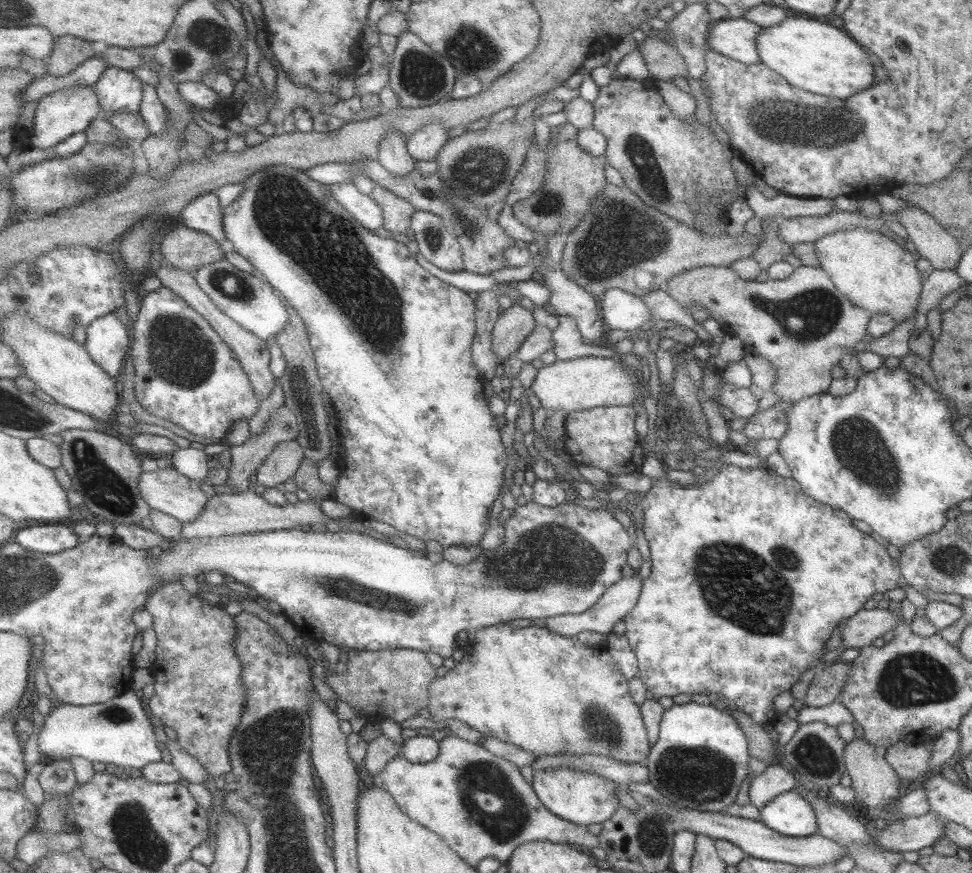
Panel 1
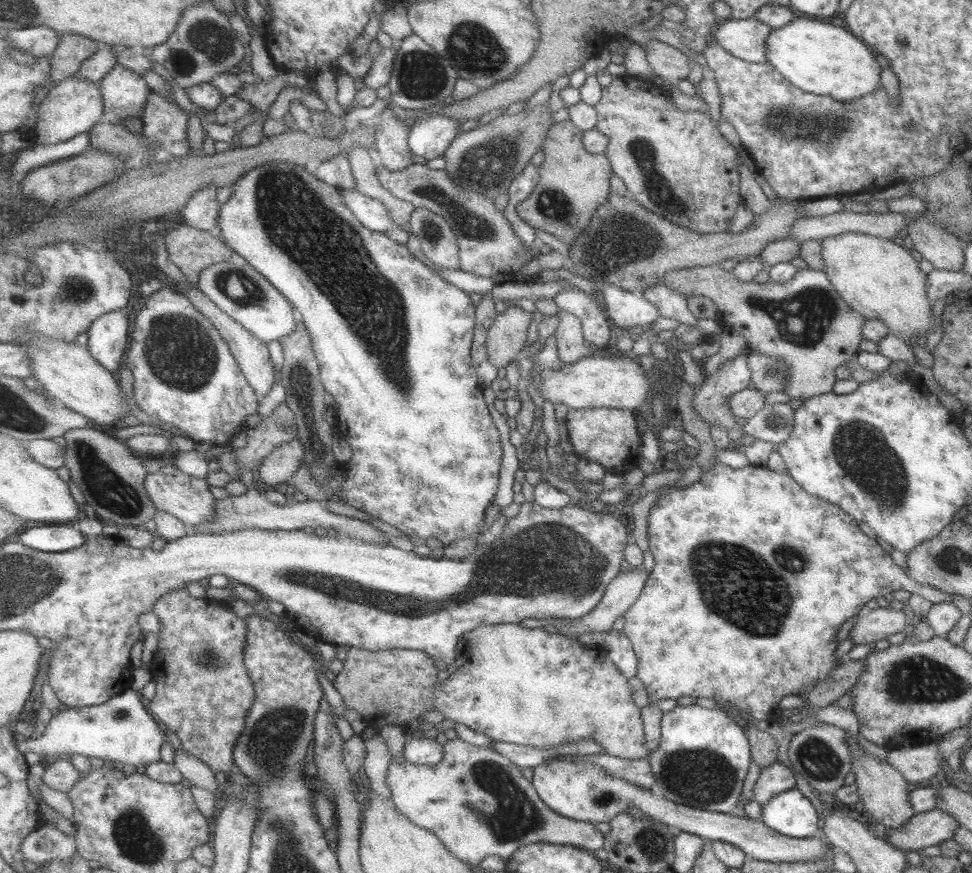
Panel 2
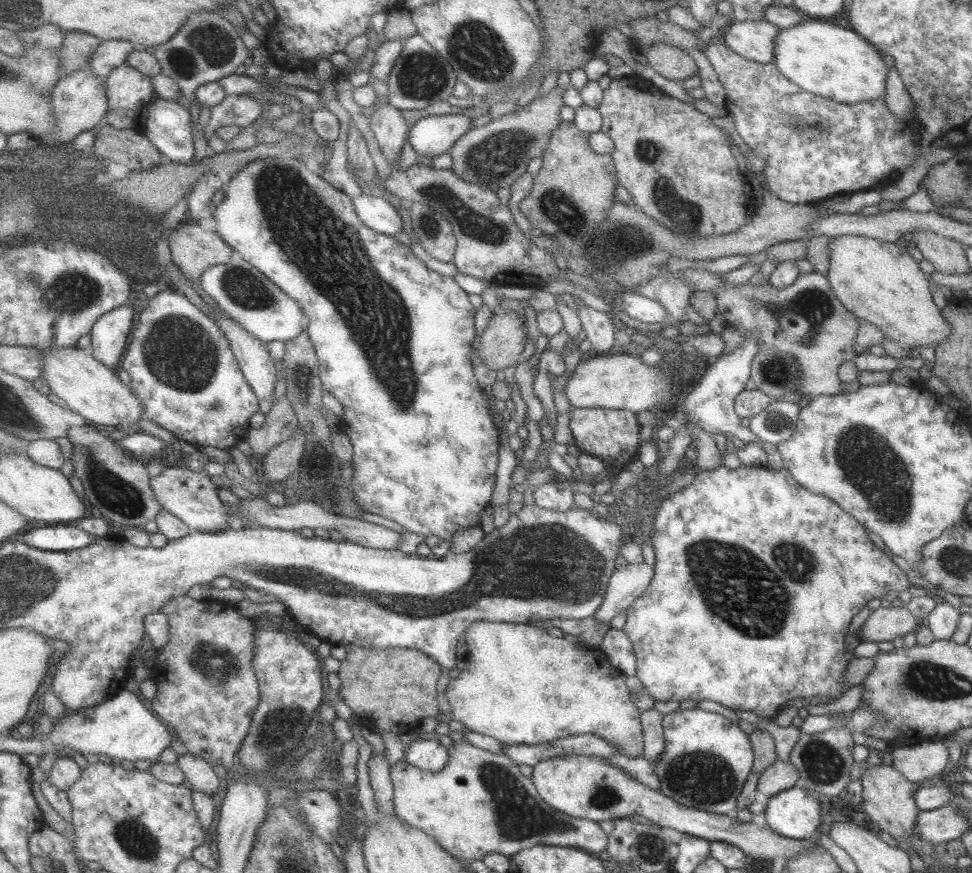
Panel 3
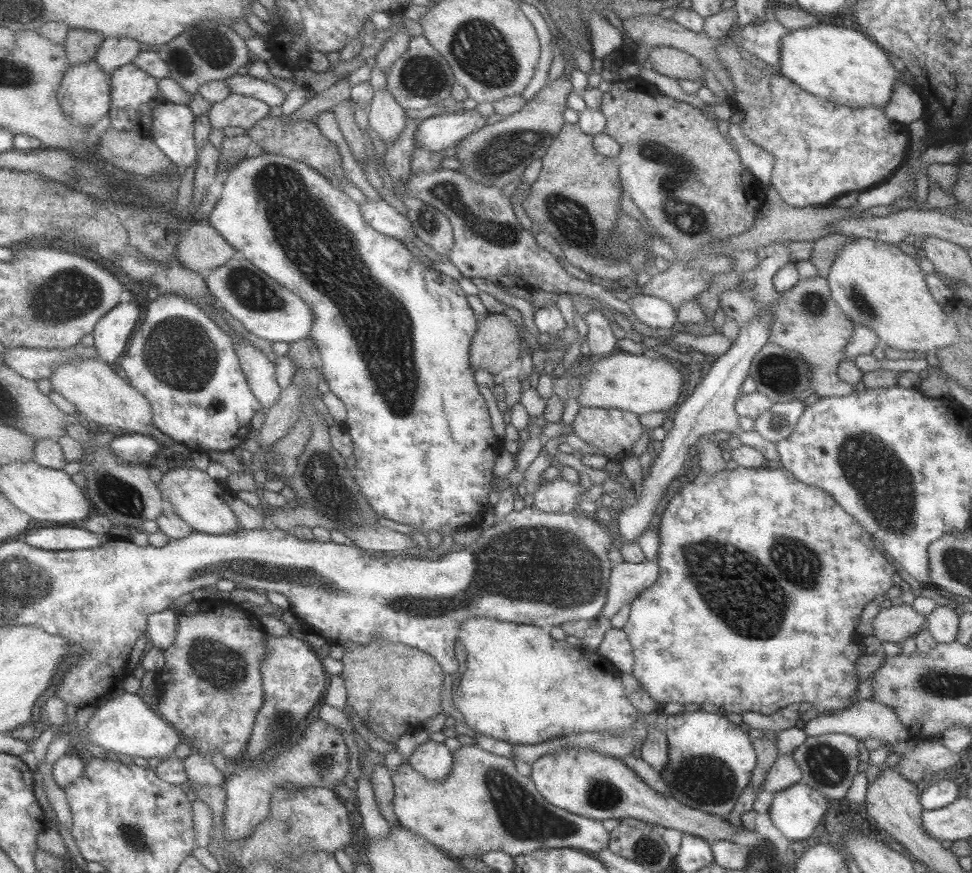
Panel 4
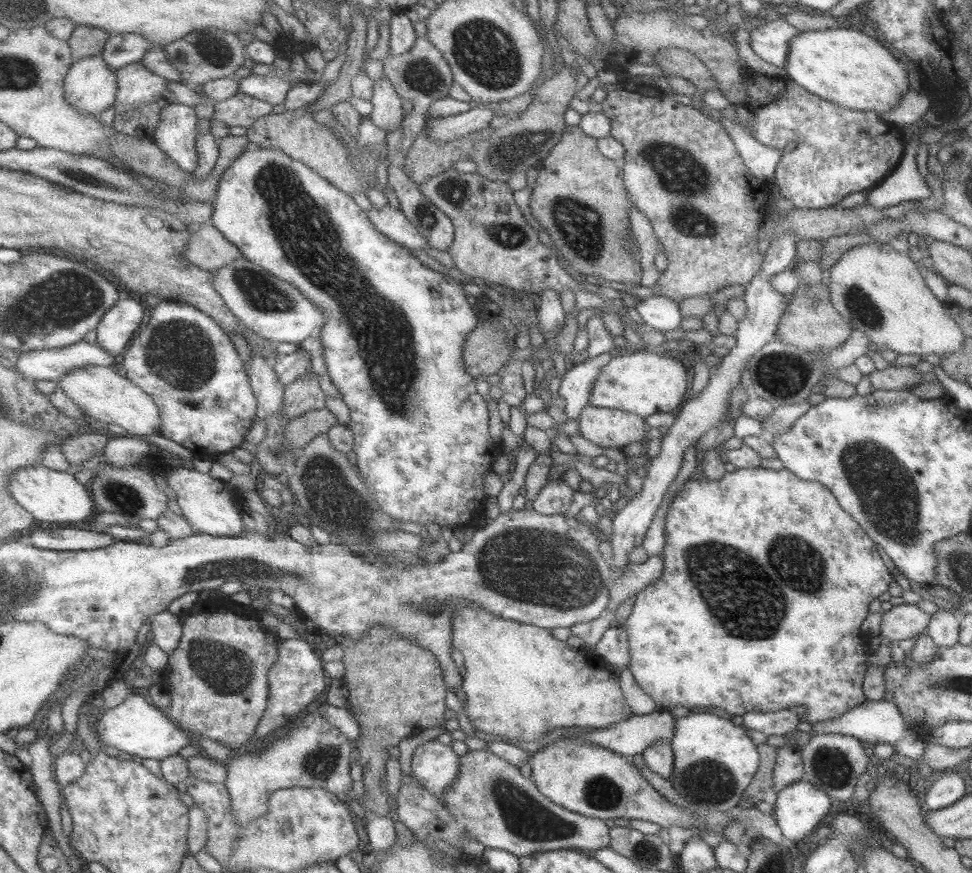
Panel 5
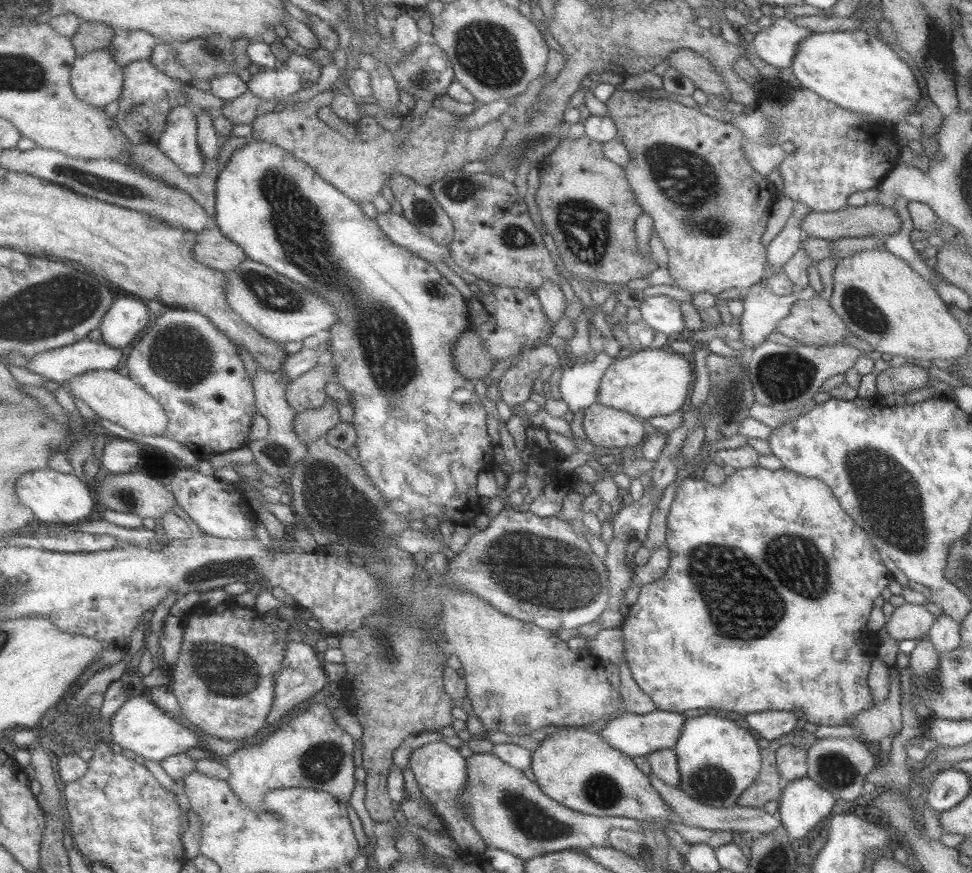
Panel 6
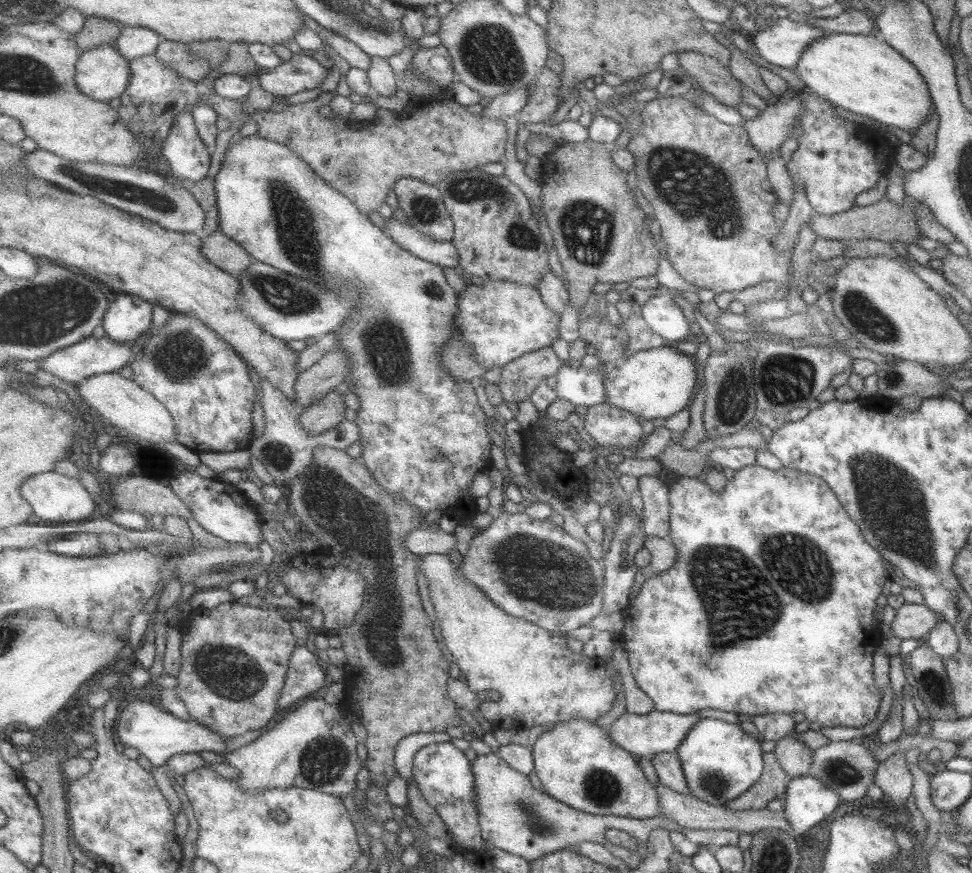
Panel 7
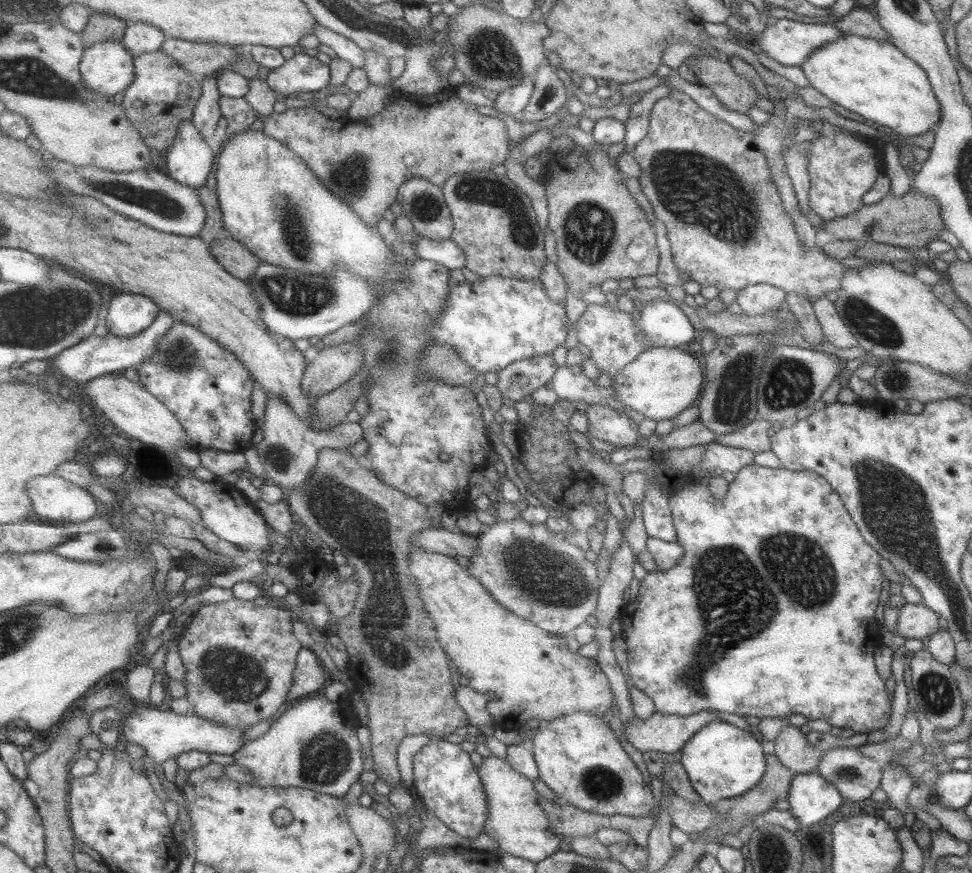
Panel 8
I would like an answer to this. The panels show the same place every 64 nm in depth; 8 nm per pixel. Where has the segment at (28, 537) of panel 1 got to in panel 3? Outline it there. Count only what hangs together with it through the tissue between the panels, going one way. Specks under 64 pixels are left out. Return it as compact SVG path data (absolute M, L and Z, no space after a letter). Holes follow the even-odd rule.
M73 524L67 526L47 526L29 530L25 536L17 536L17 540L33 545L46 551L69 551L85 548L98 540L98 536L91 535L83 528L75 528Z

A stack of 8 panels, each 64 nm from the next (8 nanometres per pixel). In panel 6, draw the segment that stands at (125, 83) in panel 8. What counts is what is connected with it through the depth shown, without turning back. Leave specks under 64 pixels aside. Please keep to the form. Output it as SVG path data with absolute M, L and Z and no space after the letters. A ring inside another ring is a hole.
M107 49L95 50L77 58L72 70L77 98L97 107L119 100L125 88L125 67Z

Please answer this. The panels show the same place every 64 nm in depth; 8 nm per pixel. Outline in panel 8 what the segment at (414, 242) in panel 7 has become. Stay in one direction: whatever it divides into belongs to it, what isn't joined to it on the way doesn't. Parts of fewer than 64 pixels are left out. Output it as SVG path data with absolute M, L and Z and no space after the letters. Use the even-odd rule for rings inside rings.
M428 237L420 238L416 242L418 256L421 259L432 260L444 264L450 270L462 269L467 263L467 254L453 239L434 240Z

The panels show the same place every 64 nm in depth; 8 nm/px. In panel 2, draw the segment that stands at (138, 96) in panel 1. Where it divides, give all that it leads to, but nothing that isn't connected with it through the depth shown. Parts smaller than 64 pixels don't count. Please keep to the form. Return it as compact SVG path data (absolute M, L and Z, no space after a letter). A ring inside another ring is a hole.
M118 62L99 83L105 99L103 122L121 125L129 118L144 118L152 88L143 75Z

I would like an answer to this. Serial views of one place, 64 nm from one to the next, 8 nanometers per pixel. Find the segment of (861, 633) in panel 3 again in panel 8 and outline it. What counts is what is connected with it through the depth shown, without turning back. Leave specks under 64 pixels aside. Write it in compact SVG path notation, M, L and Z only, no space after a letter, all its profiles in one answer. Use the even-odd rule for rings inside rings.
M905 603L897 610L895 632L903 635L903 638L906 639L921 639L937 632L937 628L940 628L939 623L939 615L922 603Z

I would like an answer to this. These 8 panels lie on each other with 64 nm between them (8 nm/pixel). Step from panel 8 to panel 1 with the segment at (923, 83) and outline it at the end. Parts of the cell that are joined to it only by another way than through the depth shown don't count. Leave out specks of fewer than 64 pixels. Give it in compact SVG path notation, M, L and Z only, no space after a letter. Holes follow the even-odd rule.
M785 18L779 24L762 27L755 36L755 47L761 63L785 79L785 82L816 95L843 100L873 84L873 64L867 57L867 50L851 39L839 24L823 24L809 18Z

